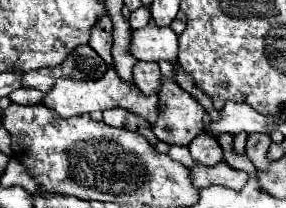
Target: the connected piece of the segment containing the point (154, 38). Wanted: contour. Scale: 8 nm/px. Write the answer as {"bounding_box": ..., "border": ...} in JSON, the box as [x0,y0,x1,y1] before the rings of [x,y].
{"bounding_box":[129,26,177,60],"border":[[[143,26],[139,30],[133,30],[133,40],[129,44],[129,52],[137,60],[177,60],[177,34],[171,28],[161,28],[161,26]]]}

